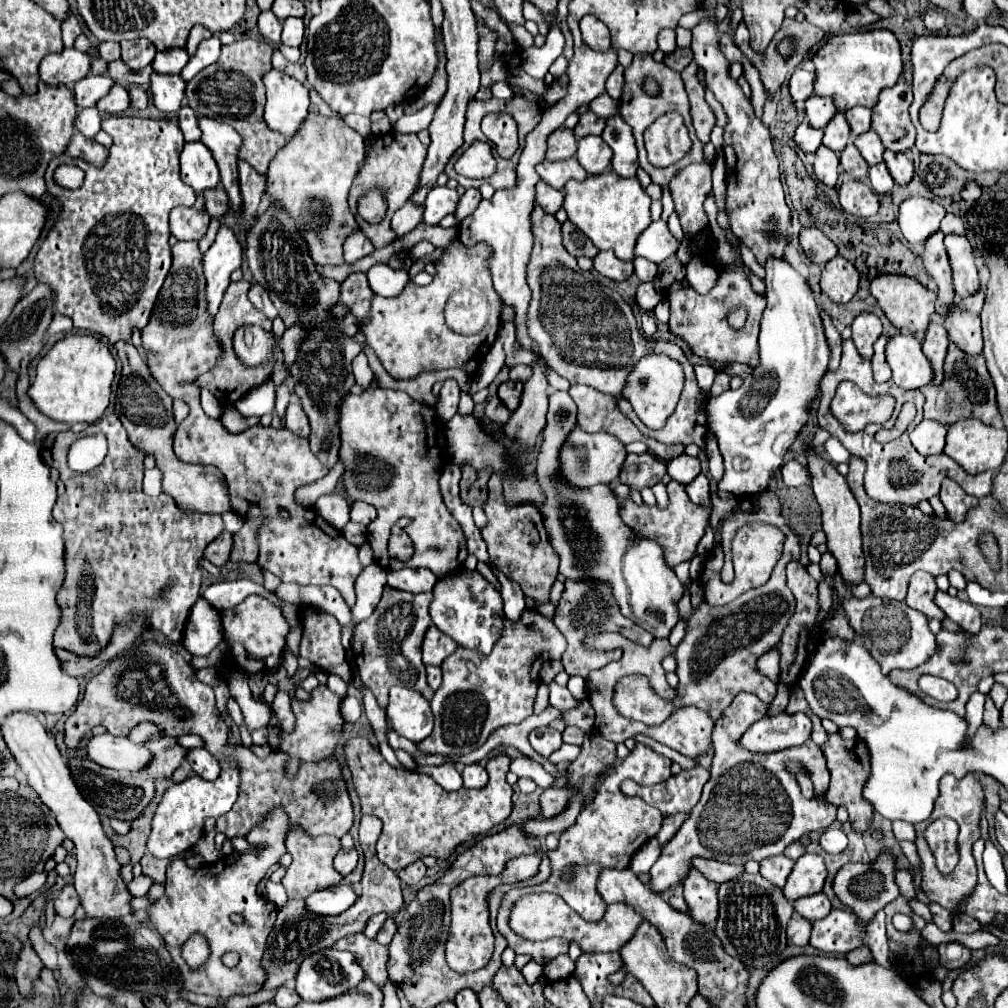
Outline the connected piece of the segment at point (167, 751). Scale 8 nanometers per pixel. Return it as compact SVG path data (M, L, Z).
M162 737L162 739L148 741L146 747L150 747L150 751L154 753L154 759L146 767L146 773L152 773L158 779L172 777L172 773L180 767L180 763L184 761L184 755L188 753L188 749L178 745L174 737Z

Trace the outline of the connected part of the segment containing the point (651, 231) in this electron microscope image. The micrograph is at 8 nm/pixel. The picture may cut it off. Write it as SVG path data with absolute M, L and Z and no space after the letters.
M658 221L658 223L652 223L652 227L648 227L644 235L638 237L636 257L644 257L654 263L662 263L664 259L674 255L678 247L680 247L680 241L670 233L668 223Z

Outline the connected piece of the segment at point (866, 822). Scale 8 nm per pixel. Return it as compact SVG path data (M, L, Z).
M830 735L828 743L822 747L826 759L828 759L828 769L830 769L830 789L826 793L826 799L830 803L834 803L836 807L840 805L846 805L848 813L850 813L850 823L854 829L858 831L866 831L872 823L872 805L866 803L862 799L862 787L864 787L864 781L868 779L870 775L870 757L868 757L868 749L862 745L862 757L858 757L854 751L848 751L844 741L840 739L840 735Z

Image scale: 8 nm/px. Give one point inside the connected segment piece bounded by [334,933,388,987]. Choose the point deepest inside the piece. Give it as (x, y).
(373, 957)

